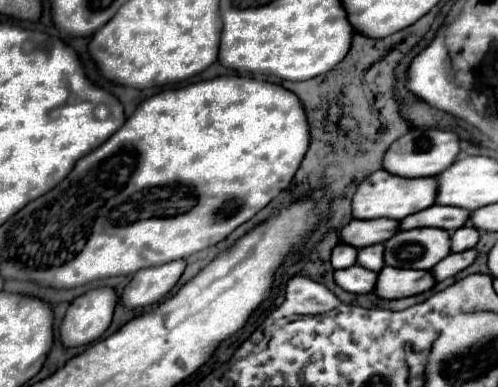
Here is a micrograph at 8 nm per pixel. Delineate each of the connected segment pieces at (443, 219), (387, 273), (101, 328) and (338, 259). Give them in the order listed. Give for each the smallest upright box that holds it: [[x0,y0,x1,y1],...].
[[400,204,470,230],[374,266,434,300],[60,288,116,348],[330,244,356,268]]

